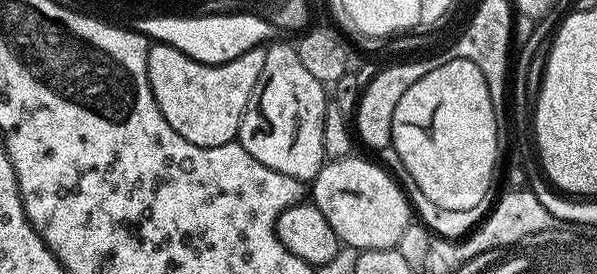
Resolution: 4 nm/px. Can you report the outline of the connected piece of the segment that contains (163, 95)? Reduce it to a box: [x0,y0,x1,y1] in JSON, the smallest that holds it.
[146,43,268,148]

